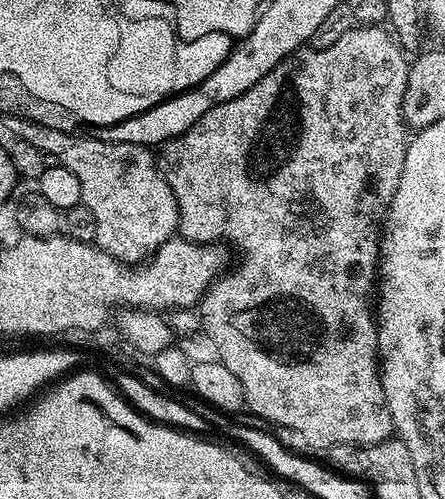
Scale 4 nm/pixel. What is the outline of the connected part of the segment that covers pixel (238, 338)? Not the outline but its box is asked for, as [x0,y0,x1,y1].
[159,24,410,451]

